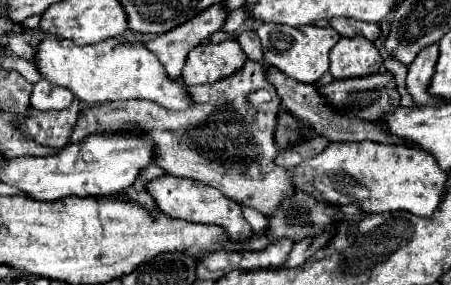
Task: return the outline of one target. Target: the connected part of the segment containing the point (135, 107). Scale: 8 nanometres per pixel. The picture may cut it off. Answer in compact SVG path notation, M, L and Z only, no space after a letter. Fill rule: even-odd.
M247 60L235 76L227 76L215 84L189 86L187 92L193 98L193 106L183 112L165 110L149 100L115 100L99 106L85 106L79 112L71 140L81 142L87 134L117 132L137 122L155 142L155 164L167 170L167 174L213 186L227 198L269 218L271 212L291 196L291 184L287 182L287 172L273 164L277 154L275 126L281 100L267 80L267 68L269 66L263 62ZM259 90L265 90L271 100L253 108L249 96Z

